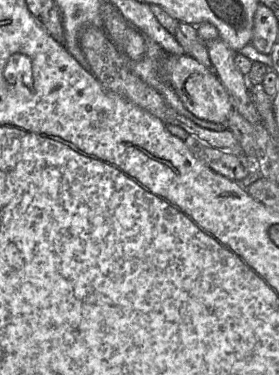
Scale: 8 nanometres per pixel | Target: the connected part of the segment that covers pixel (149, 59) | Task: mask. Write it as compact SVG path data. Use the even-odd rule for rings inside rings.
M155 42L147 44L147 50L143 58L133 63L133 71L149 86L159 92L168 105L176 112L187 117L196 125L214 131L227 129L227 124L218 124L202 120L188 111L180 100L175 90L166 82L161 75L161 62L165 57L164 50Z

